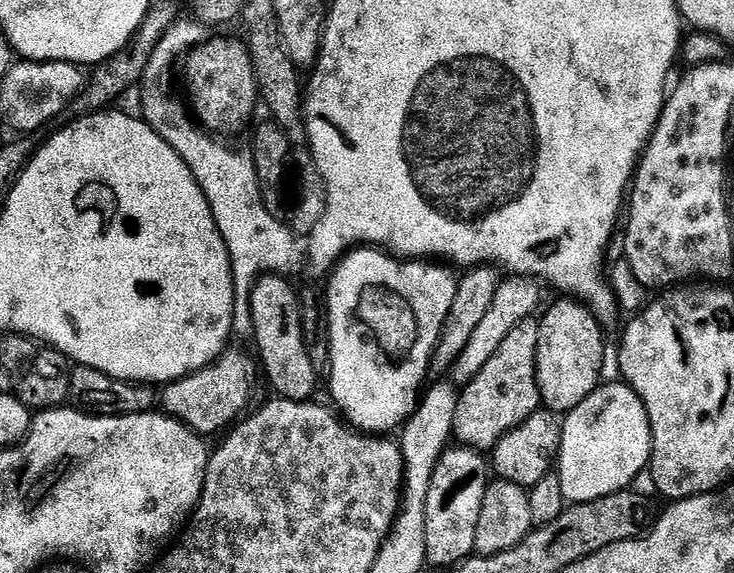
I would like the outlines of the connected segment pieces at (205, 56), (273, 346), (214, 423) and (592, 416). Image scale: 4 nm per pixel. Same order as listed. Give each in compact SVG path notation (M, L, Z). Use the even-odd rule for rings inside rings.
M212 38L199 48L193 49L187 57L187 63L193 90L204 95L200 100L199 119L216 134L238 131L251 118L256 104L258 108L256 75L247 44L240 38L236 40Z
M265 274L257 280L250 294L252 326L250 335L256 339L260 351L258 364L268 375L277 397L285 400L311 401L316 392L316 364L312 361L309 341L306 339L306 325L302 311L301 297L296 297L292 284L280 274Z
M231 348L221 352L213 364L207 364L202 370L163 385L163 411L181 420L201 438L209 438L215 432L223 433L231 429L249 411L248 403L251 402L252 391L256 388L258 364L253 357L251 360L246 353Z
M604 382L601 383L600 387L596 388L591 394L584 399L581 404L574 406L572 411L567 413L563 417L564 422L564 433L560 439L560 454L558 457L558 473L561 478L562 494L564 495L565 501L569 505L574 504L585 504L591 500L597 500L603 496L609 496L615 492L623 492L629 487L634 479L635 475L639 471L647 469L649 467L652 458L652 427L648 421L648 415L646 414L646 406L642 406L642 402L638 398L638 394L633 388L628 387L623 382Z

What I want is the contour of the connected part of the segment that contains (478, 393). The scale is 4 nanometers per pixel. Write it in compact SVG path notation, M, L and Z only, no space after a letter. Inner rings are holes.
M539 319L522 321L517 328L510 330L510 334L506 334L506 342L498 346L494 358L490 358L480 373L463 385L458 410L454 414L454 436L461 445L491 450L512 428L526 422L530 414L541 411L540 387L536 377L539 329Z

